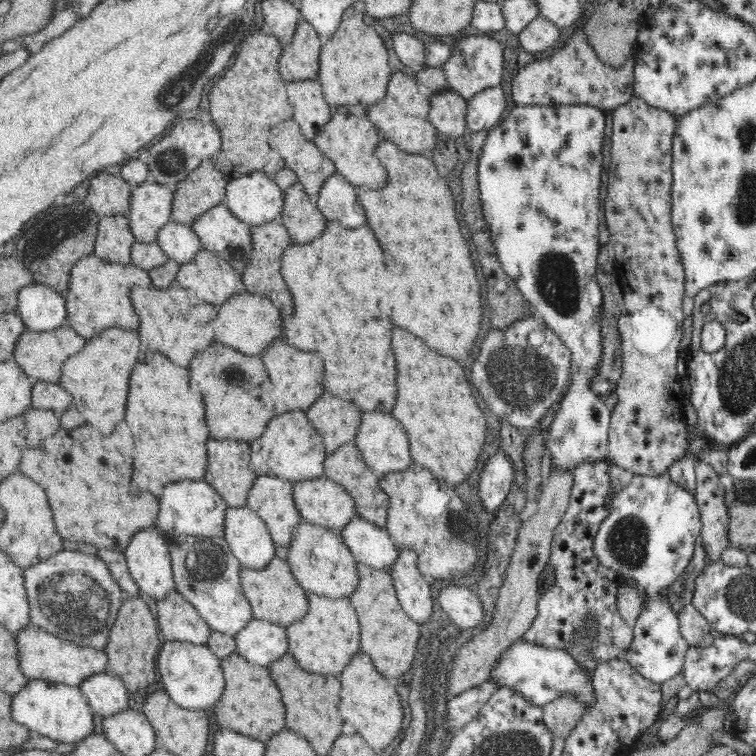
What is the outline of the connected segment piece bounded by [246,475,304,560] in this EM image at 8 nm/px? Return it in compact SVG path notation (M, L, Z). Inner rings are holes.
M257 475L252 488L248 490L247 507L252 509L266 523L270 536L274 541L276 557L287 560L289 541L296 532L297 526L304 523L302 515L296 510L292 498L292 482L274 475Z

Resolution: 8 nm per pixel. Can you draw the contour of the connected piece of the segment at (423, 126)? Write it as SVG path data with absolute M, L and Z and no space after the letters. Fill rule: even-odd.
M393 71L388 80L388 88L382 100L366 106L366 116L389 140L404 152L422 155L424 150L432 150L436 144L436 127L428 121L429 101L420 90L418 82L412 77Z

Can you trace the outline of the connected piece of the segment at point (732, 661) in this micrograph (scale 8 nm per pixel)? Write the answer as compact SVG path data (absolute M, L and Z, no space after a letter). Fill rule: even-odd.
M719 634L708 647L690 646L683 664L688 686L696 692L711 691L748 658L748 645L741 637Z

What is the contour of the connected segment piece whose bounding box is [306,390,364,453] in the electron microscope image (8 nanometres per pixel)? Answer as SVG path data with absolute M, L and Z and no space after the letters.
M325 390L306 410L306 414L318 434L322 435L326 452L332 453L342 444L355 442L356 430L360 428L364 412L351 401Z

